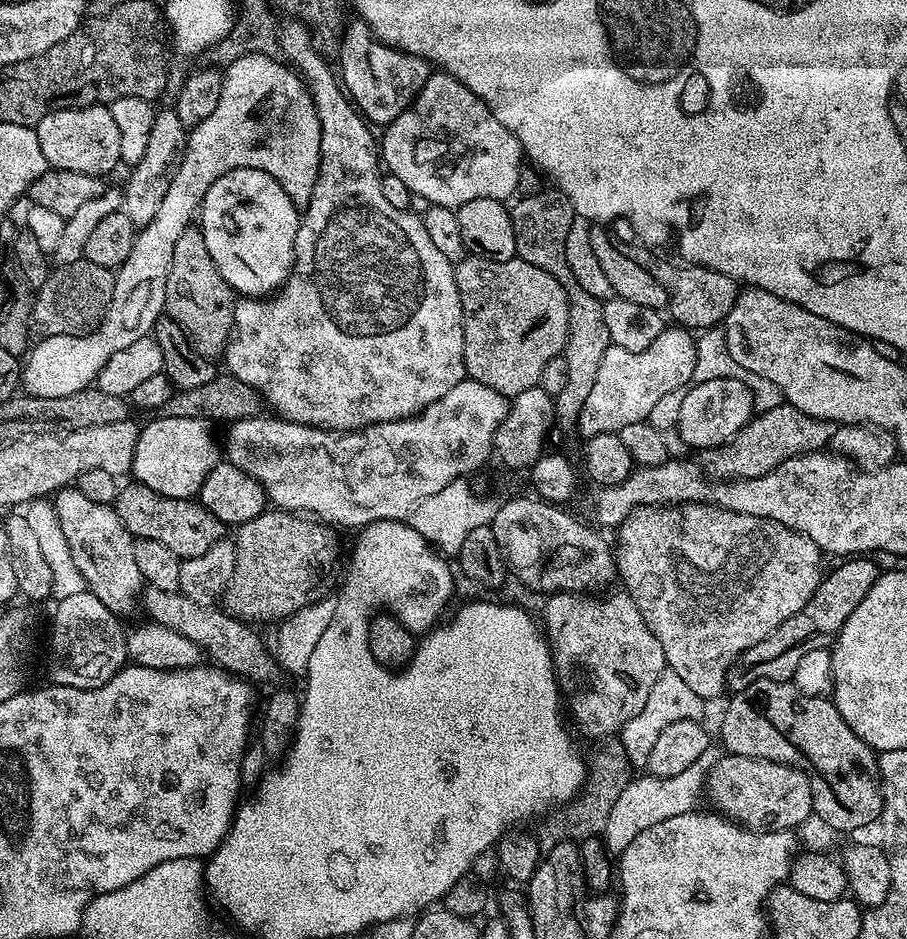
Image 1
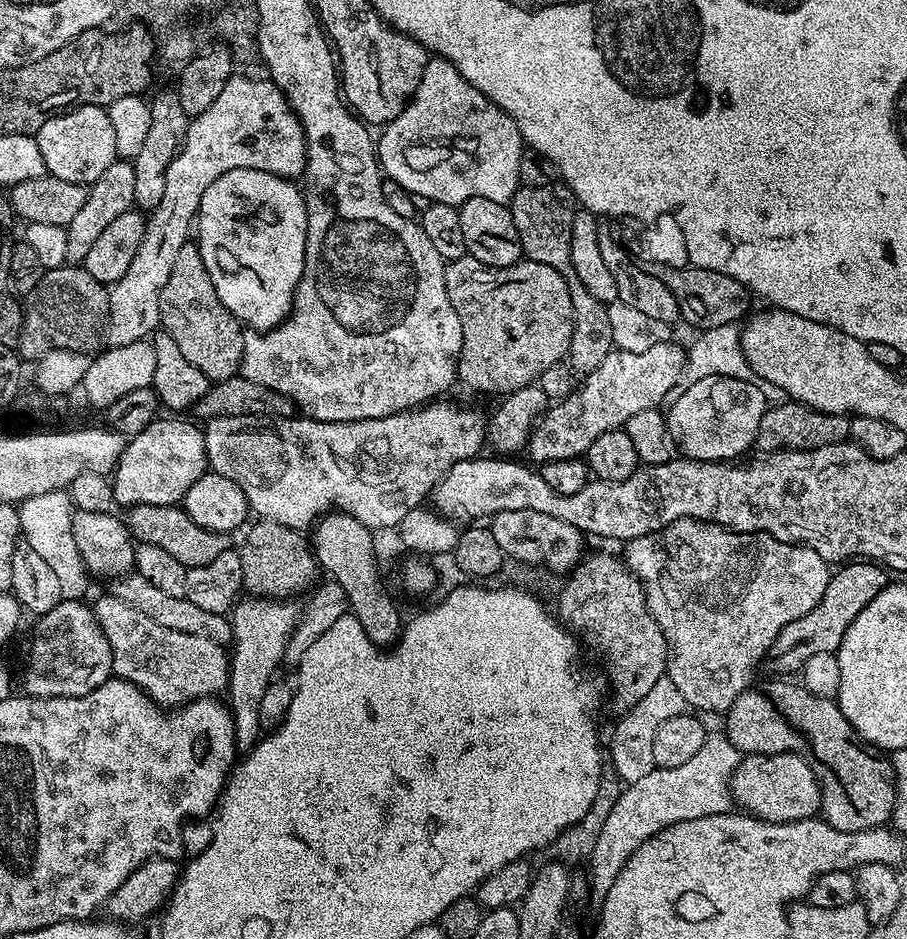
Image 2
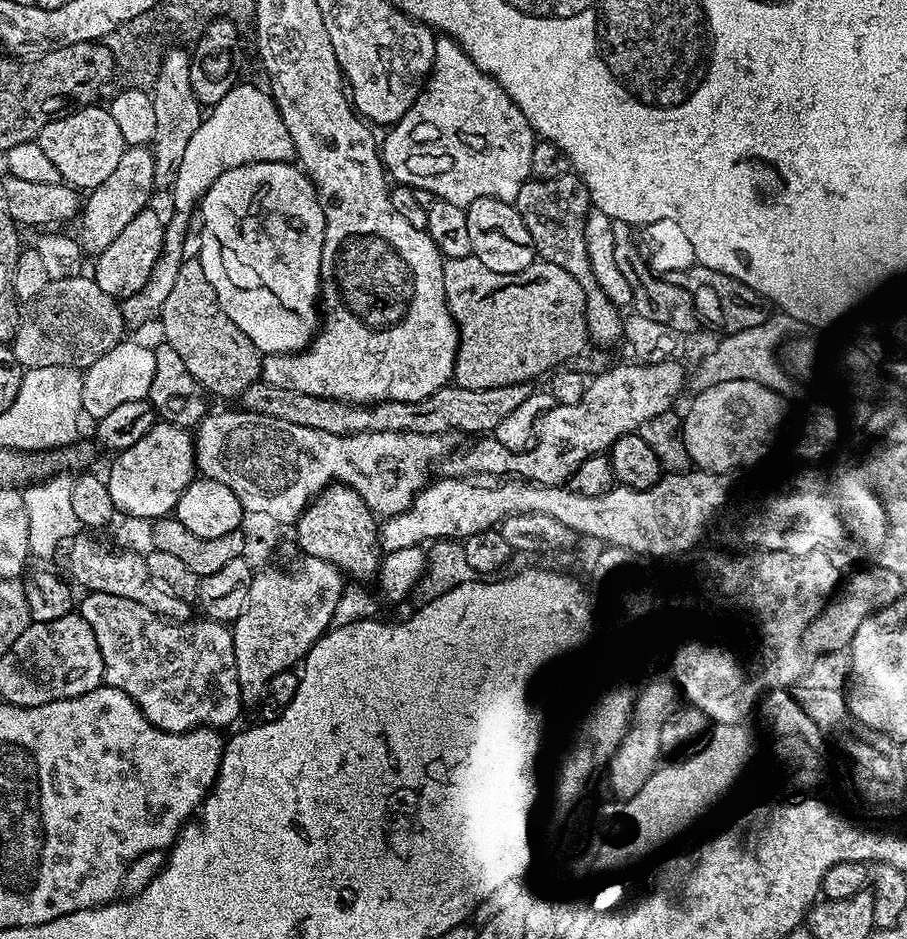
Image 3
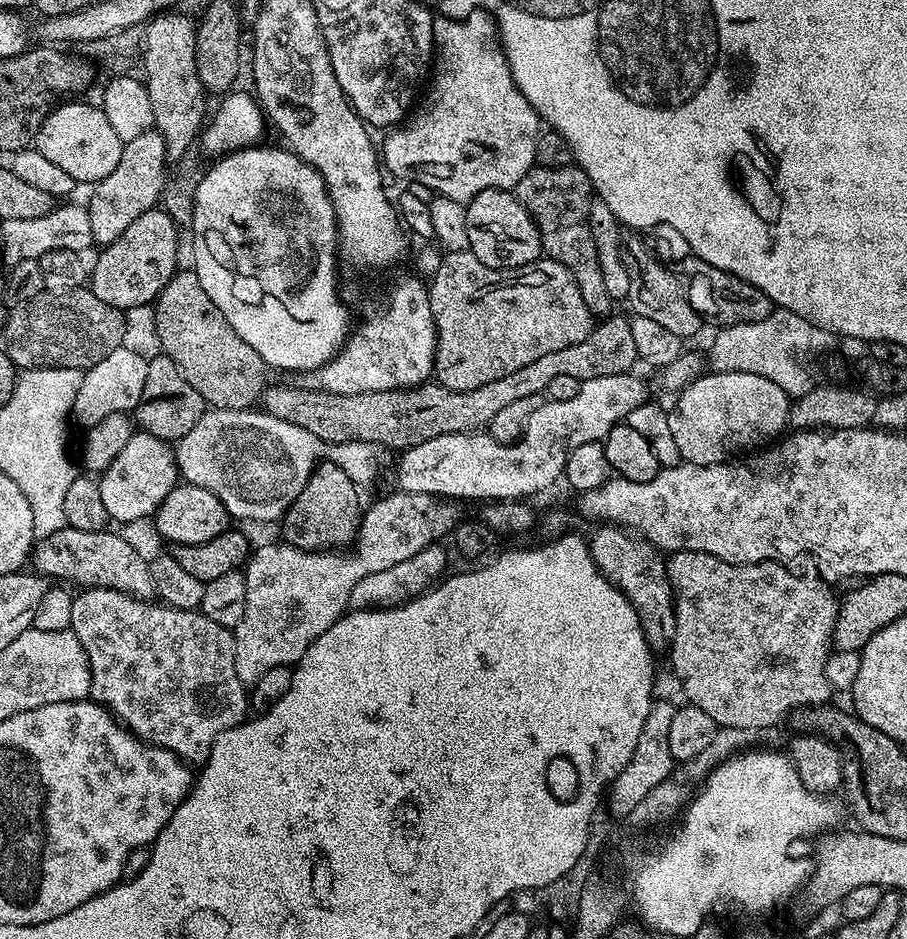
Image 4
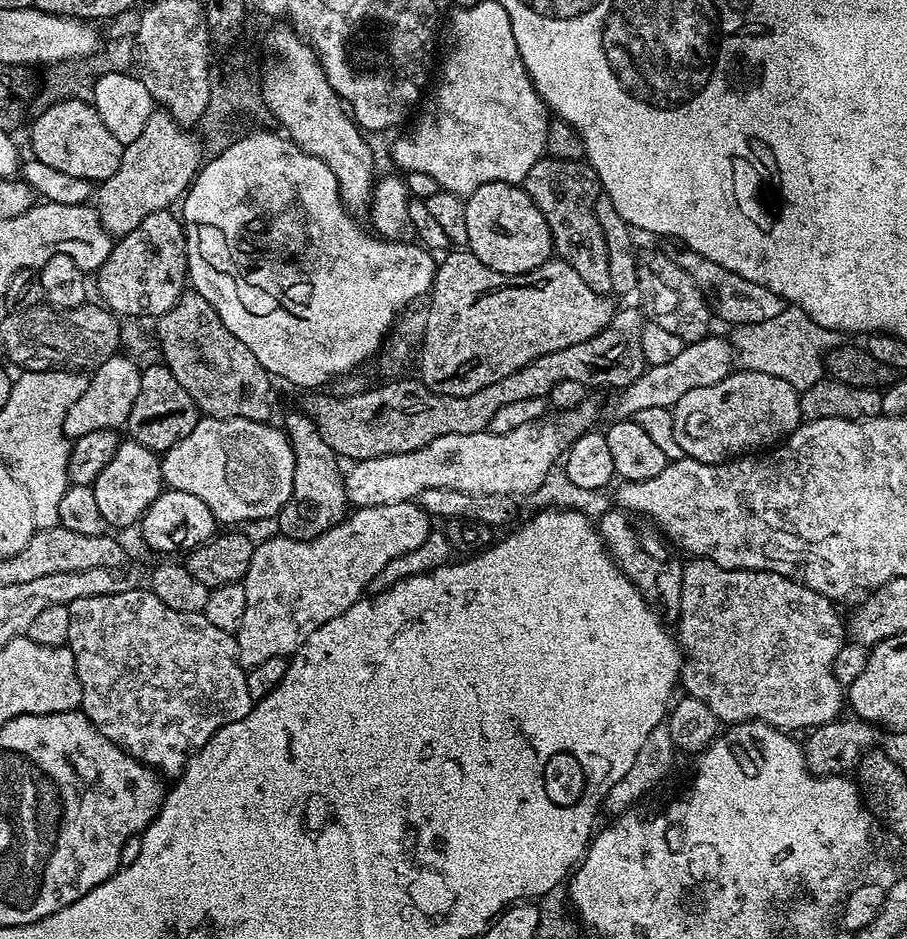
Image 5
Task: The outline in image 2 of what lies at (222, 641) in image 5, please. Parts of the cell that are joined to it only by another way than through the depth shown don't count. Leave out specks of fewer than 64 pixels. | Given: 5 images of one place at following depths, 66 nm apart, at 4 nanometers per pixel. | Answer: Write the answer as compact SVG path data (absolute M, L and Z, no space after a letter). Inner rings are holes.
M105 594L94 604L94 611L96 621L106 634L106 642L110 642L113 673L119 679L141 688L154 703L168 710L176 710L191 700L219 697L227 689L230 656L225 645L214 642L202 634L182 634L182 630L169 630L166 626L158 626L158 622L146 618L146 614L141 614L139 610L134 610L134 606L111 594Z

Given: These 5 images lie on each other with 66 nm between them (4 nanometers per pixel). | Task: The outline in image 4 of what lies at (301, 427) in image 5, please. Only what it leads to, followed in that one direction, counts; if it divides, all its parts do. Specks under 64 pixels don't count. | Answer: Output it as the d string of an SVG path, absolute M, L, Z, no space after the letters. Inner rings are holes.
M329 460L319 461L306 486L302 486L302 494L298 494L282 517L283 541L307 552L340 550L351 545L362 515L362 503L356 492L358 485L341 467Z

